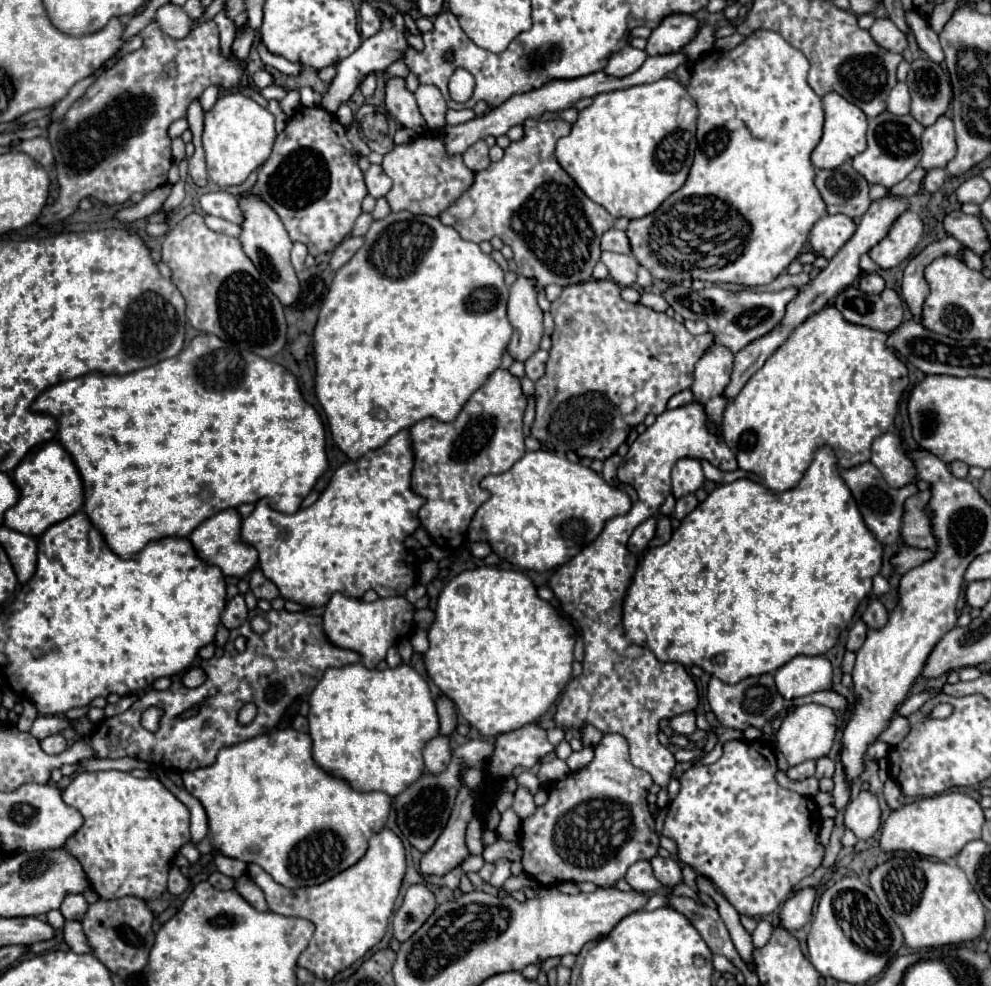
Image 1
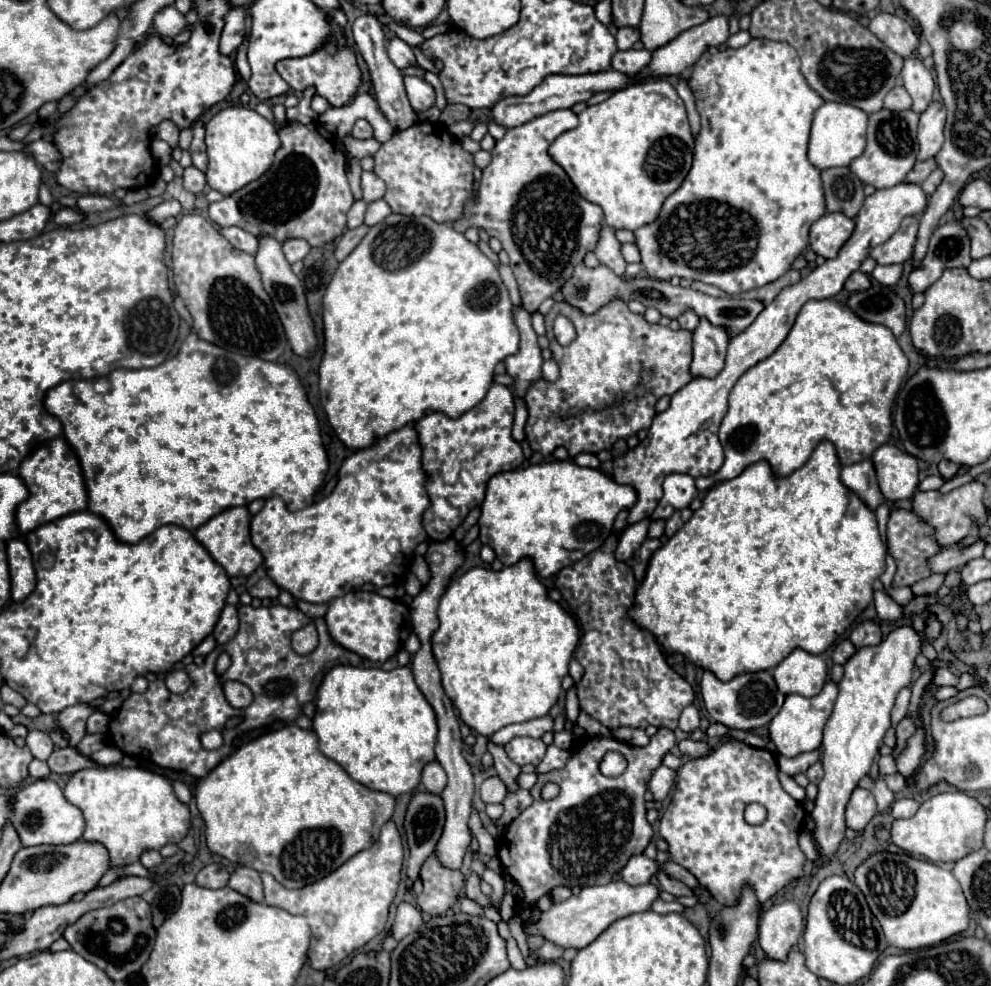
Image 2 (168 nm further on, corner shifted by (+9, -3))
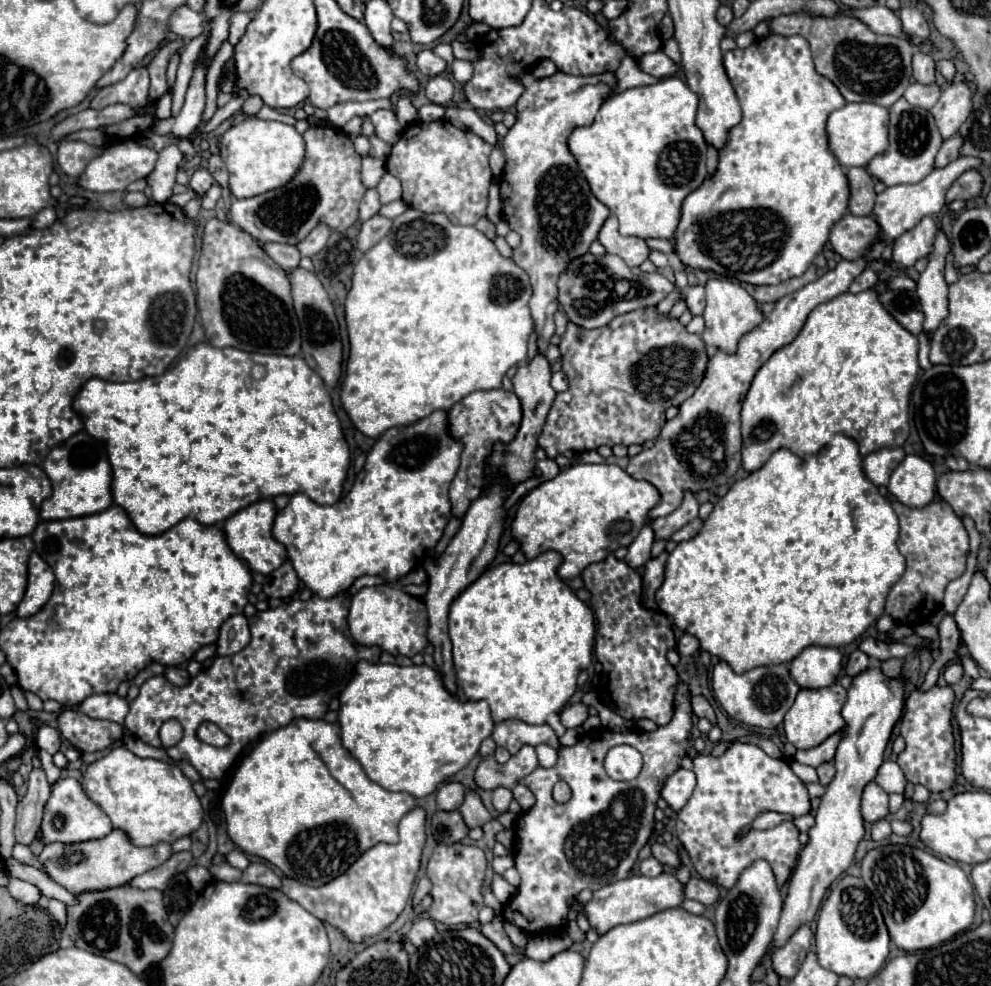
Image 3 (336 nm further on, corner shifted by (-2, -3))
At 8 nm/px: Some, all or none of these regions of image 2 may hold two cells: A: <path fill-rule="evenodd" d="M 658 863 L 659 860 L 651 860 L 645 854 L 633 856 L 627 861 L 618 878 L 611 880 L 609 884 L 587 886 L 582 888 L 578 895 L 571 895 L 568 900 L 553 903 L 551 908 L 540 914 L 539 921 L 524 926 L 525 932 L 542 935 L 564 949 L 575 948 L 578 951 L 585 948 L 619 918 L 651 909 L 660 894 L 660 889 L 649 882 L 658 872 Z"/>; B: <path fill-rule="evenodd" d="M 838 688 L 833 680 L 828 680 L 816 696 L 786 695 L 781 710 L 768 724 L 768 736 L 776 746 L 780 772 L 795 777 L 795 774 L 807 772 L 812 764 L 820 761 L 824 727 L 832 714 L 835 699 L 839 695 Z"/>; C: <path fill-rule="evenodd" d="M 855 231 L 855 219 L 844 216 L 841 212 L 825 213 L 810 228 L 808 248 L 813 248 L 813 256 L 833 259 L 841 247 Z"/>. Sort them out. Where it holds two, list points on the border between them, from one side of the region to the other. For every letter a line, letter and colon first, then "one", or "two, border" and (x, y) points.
A: two, border (618, 877), (631, 885), (648, 882)
B: two, border (820, 749), (815, 748), (803, 751), (792, 757), (777, 755)
C: one

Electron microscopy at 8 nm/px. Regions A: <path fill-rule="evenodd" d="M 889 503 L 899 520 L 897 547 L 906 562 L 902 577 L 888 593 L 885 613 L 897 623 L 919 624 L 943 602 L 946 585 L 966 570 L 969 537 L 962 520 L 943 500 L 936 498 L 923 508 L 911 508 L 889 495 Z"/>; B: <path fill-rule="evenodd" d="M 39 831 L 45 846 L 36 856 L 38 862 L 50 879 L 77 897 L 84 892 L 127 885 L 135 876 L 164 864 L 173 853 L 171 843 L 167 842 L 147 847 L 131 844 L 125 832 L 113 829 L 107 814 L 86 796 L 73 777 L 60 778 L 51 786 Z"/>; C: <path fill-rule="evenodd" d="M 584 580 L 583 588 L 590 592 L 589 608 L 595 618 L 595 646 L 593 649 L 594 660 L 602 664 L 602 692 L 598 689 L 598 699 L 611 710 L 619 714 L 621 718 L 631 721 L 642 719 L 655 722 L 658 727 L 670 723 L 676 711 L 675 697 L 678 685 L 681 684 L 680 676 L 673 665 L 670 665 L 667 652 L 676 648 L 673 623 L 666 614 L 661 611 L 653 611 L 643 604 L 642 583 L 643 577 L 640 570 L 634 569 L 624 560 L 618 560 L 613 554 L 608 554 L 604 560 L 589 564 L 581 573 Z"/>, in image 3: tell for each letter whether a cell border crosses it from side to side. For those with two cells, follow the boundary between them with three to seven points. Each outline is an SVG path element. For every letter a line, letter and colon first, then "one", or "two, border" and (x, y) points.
A: one
B: two, border (113, 829), (102, 837), (77, 843), (54, 841), (44, 844)
C: one

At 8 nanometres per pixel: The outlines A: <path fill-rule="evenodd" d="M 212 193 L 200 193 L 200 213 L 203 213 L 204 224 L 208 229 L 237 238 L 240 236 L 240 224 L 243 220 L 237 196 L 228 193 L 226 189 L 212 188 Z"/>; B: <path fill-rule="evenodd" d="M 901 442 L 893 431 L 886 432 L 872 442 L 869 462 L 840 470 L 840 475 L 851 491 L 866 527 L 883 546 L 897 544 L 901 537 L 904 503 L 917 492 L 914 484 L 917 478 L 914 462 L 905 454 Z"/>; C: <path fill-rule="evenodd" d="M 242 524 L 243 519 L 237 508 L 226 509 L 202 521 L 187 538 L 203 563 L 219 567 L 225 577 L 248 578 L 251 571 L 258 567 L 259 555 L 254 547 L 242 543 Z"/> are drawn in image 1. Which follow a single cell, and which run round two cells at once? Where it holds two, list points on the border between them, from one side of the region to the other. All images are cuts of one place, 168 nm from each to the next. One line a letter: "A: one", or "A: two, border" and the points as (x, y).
A: two, border (204, 215), (211, 214), (238, 224)
B: two, border (869, 462), (879, 470), (883, 478), (892, 487), (897, 488), (913, 483)
C: one

